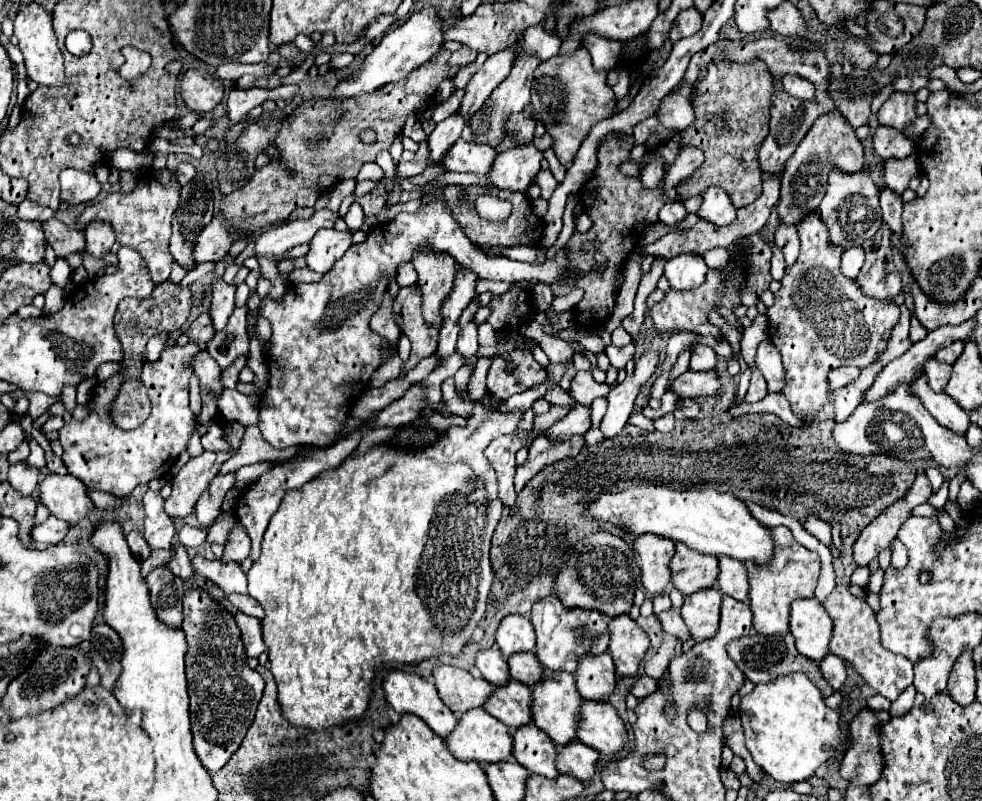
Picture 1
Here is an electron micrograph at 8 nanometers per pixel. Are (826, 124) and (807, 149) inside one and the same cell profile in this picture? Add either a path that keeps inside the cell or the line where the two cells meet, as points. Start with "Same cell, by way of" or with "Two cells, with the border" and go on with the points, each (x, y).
Same cell, by way of (809, 140)

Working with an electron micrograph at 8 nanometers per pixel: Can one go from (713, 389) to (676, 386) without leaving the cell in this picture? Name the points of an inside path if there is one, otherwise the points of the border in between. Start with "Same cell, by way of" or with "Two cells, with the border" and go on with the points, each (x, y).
Same cell, by way of (694, 390)

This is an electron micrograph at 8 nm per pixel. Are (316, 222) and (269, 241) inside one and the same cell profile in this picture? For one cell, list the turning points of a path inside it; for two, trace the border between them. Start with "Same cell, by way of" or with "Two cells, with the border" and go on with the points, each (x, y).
Same cell, by way of (292, 230)

